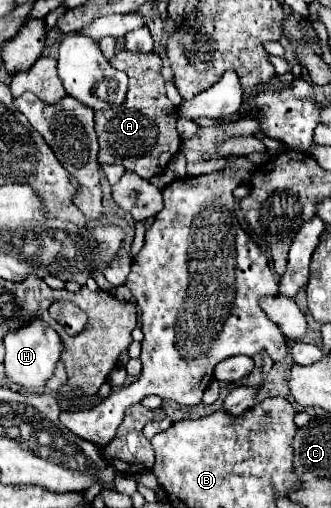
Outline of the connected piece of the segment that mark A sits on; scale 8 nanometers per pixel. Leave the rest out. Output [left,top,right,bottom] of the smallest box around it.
[96,49,180,179]

